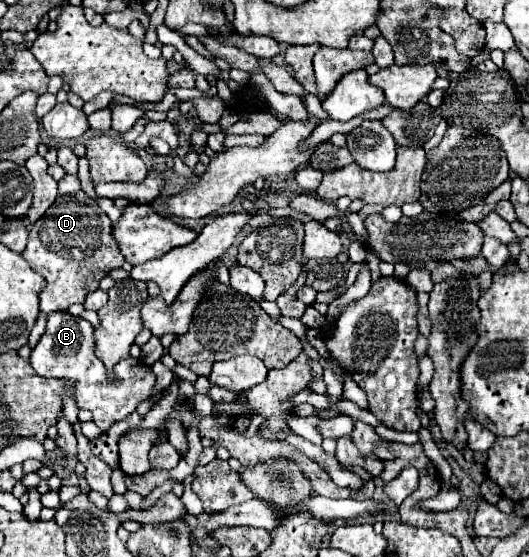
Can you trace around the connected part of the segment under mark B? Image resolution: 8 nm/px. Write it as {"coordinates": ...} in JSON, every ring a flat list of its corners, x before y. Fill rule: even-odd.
{"coordinates":[[50,312,46,314,46,332,42,334,38,346,32,350,30,364,36,374,44,378,72,378,76,380,76,404,92,412,92,420,102,430,108,430,112,424,124,420,136,410,136,406,152,394,156,376,150,366,142,364,138,358,126,358,112,368,108,374,102,360,94,354,94,330,88,320,72,316,68,312]]}

